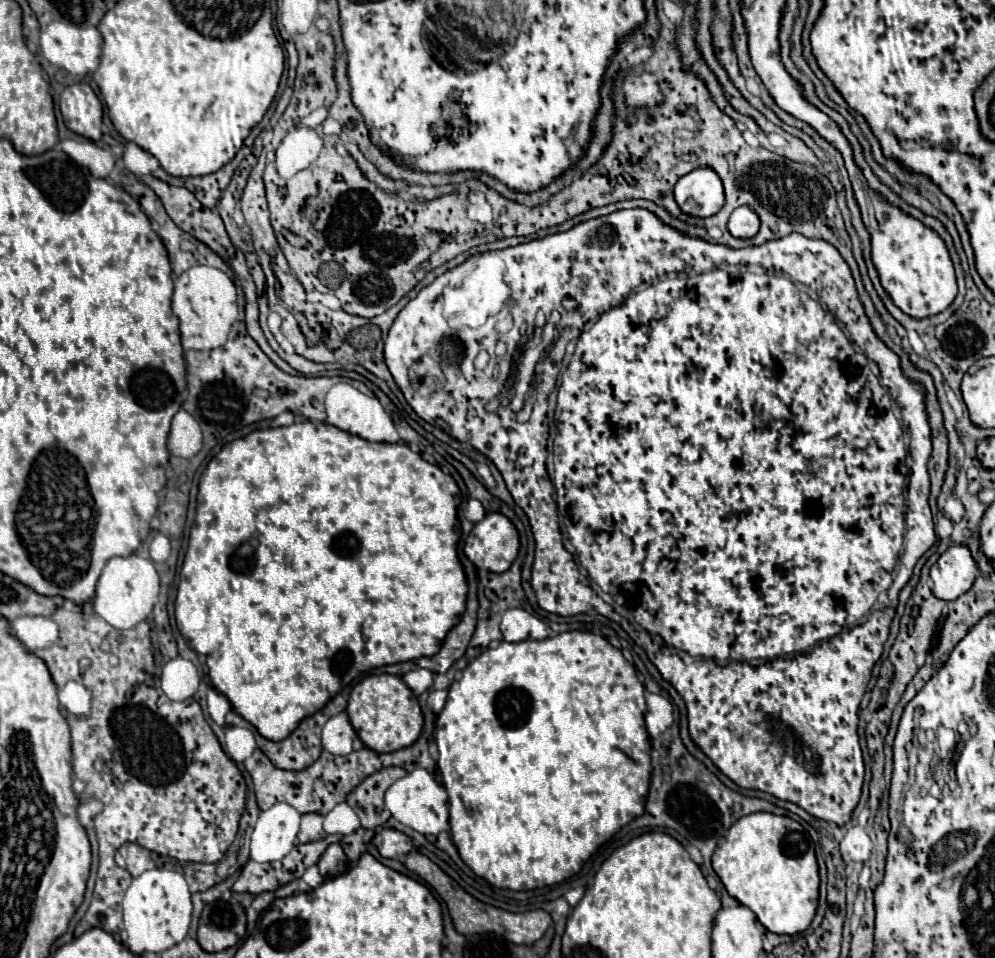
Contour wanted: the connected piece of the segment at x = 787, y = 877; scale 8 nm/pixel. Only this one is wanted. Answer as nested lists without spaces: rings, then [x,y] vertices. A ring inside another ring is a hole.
[[[755,812],[739,818],[727,832],[725,842],[713,854],[713,870],[721,878],[729,896],[743,906],[751,908],[757,920],[775,934],[795,936],[809,928],[819,898],[819,872],[815,860],[815,848],[803,826],[787,816],[775,816],[769,812]]]

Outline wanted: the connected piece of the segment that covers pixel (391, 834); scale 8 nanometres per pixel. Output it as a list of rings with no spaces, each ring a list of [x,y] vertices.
[[[383,828],[379,832],[375,832],[373,836],[373,846],[381,852],[381,856],[385,858],[403,858],[407,852],[413,850],[413,842],[411,838],[407,838],[403,832],[399,830],[391,830],[391,828]]]

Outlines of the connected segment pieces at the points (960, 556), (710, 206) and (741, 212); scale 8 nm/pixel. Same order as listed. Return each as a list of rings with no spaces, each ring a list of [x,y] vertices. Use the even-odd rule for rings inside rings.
[[[949,546],[949,550],[931,566],[931,592],[939,600],[955,600],[973,586],[975,574],[977,566],[971,552],[965,546]]]
[[[697,168],[675,184],[675,202],[689,216],[709,218],[725,202],[723,184],[711,168]]]
[[[739,206],[733,210],[727,228],[733,238],[753,238],[759,232],[759,218],[751,208]]]

